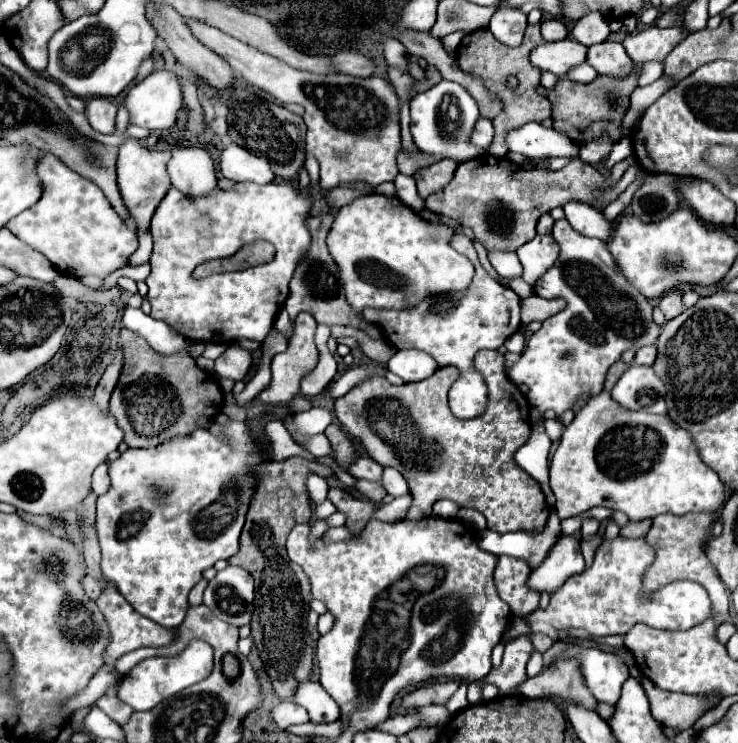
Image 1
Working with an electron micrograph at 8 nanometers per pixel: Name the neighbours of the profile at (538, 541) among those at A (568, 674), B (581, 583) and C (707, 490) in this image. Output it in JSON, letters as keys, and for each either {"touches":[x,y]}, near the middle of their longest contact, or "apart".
{"A":"apart","B":"apart","C":{"touches":[556,514]}}

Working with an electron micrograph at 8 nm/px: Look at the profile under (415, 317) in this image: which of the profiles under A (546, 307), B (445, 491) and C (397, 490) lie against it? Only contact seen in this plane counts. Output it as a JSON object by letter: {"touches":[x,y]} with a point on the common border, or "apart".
{"A":{"touches":[520,312]},"B":{"touches":[457,378]},"C":"apart"}

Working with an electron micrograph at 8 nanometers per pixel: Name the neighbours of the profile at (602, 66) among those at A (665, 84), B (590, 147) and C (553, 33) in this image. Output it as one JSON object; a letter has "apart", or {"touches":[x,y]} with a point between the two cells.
{"A":"apart","B":"apart","C":"apart"}

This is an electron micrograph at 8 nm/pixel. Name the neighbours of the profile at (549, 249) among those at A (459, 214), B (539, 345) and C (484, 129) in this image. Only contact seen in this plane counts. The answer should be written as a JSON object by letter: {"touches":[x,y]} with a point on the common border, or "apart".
{"A":{"touches":[526,241]},"B":{"touches":[553,262]},"C":"apart"}

